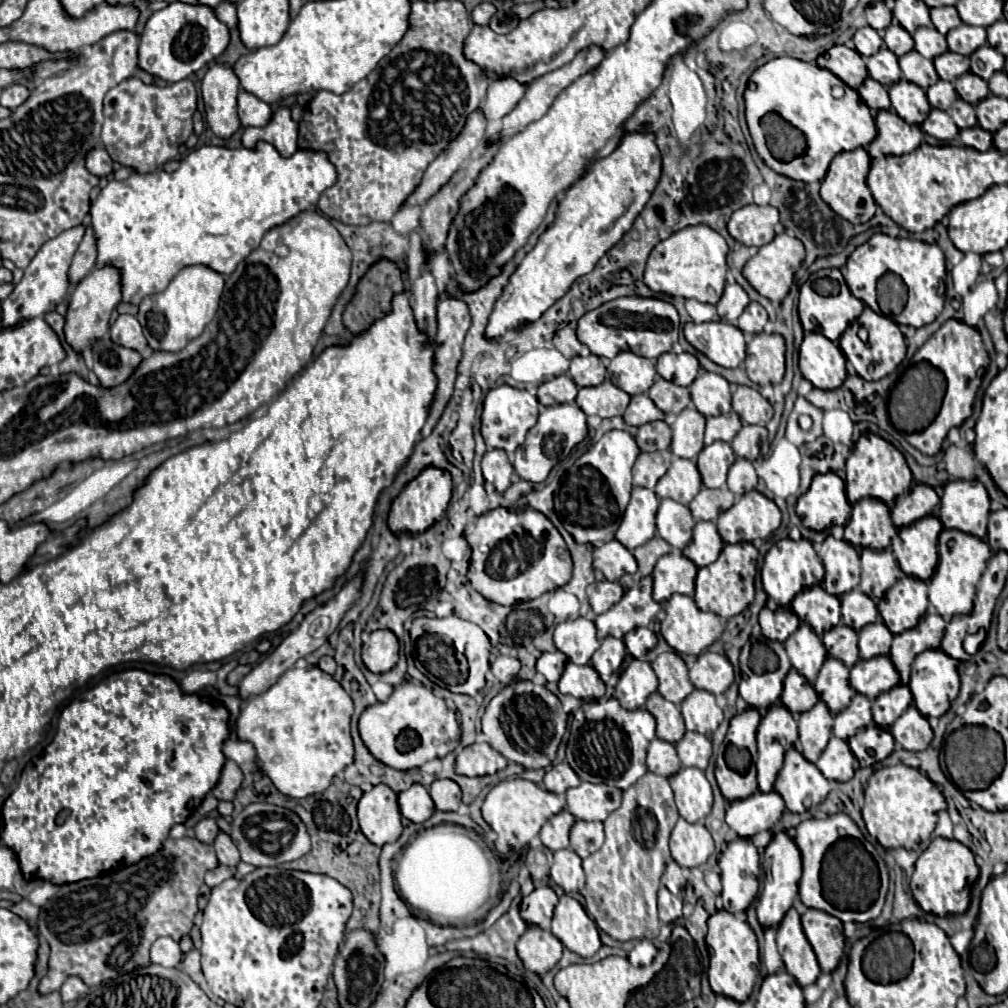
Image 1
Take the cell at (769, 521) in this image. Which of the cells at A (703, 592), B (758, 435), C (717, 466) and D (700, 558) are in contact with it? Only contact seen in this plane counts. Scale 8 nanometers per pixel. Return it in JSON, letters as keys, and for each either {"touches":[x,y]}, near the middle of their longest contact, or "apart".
{"A":{"touches":[739,542]},"B":"apart","C":"apart","D":{"touches":[719,533]}}

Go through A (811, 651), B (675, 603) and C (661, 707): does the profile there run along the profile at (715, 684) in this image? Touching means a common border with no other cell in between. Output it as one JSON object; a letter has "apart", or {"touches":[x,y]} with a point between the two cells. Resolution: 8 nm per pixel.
{"A":"apart","B":{"touches":[700,653]},"C":"apart"}

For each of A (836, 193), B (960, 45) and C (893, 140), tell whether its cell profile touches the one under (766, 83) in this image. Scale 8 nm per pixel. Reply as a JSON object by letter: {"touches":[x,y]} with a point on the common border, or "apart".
{"A":{"touches":[830,163]},"B":"apart","C":{"touches":[875,135]}}

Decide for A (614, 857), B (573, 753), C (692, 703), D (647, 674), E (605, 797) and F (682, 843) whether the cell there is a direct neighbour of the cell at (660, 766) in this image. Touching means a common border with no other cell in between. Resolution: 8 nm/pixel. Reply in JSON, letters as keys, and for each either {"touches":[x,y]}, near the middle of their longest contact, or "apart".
{"A":{"touches":[657,774]},"B":{"touches":[646,754]},"C":"apart","D":"apart","E":"apart","F":"apart"}

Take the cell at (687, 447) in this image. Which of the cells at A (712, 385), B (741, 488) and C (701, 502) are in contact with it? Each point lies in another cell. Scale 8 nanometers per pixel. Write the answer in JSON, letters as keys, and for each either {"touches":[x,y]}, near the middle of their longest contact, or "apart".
{"A":{"touches":[701,413]},"B":"apart","C":"apart"}

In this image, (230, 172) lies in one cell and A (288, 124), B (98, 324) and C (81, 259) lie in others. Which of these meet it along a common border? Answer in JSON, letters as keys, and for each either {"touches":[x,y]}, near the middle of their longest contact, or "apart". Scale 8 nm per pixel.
{"A":{"touches":[273,147]},"B":{"touches":[119,276]},"C":{"touches":[95,245]}}

